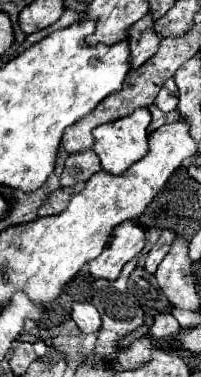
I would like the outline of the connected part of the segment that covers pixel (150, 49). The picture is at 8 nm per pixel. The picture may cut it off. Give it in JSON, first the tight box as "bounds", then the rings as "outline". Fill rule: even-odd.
{"bounds":[126,16,160,68],"outline":[[[144,16],[142,20],[138,20],[138,24],[134,24],[134,28],[130,28],[130,32],[126,32],[126,40],[130,44],[130,68],[138,68],[156,54],[160,38],[152,30],[152,26],[154,20],[150,16]]]}

